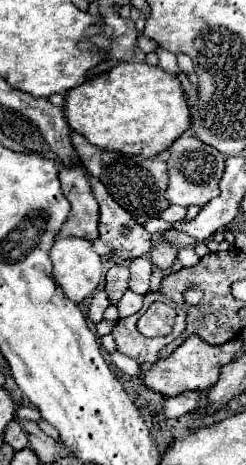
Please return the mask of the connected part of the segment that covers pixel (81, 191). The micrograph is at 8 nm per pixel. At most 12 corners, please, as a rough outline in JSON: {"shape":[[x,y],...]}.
{"shape":[[82,168],[60,170],[72,210],[58,238],[98,238],[98,202]]}

